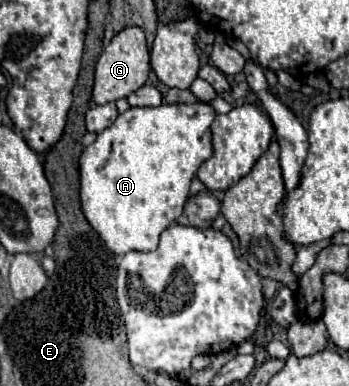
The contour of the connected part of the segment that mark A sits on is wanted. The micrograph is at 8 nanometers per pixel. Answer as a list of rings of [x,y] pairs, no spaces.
[[[160,104],[154,108],[128,108],[110,128],[98,134],[96,142],[80,156],[80,200],[82,212],[114,254],[130,250],[150,252],[158,248],[158,238],[184,210],[192,176],[212,156],[210,126],[216,112],[210,104]]]

